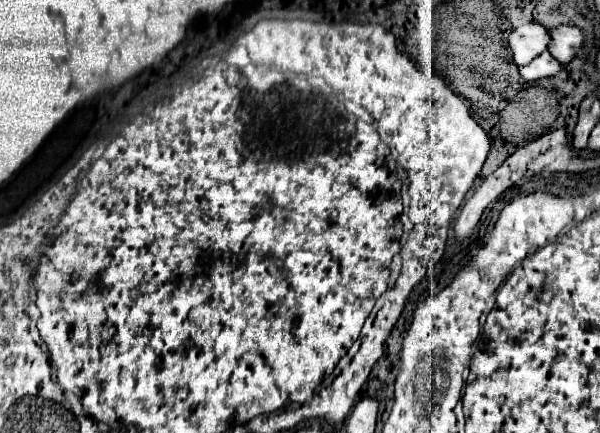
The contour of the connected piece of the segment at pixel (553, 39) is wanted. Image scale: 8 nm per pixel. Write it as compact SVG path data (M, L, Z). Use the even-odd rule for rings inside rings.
M552 27L548 35L548 51L554 53L560 63L568 63L582 47L582 31L578 27Z

